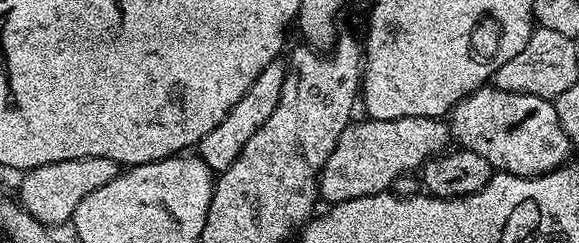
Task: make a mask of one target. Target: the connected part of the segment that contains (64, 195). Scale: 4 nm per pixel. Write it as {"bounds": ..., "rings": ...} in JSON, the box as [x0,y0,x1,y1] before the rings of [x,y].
{"bounds":[18,158,121,226],"rings":[[[70,158],[66,162],[50,162],[24,172],[22,182],[18,185],[18,200],[34,219],[45,226],[67,225],[74,210],[78,210],[78,202],[82,202],[90,190],[106,186],[106,182],[120,175],[121,171],[121,165],[115,164],[110,158]]]}

